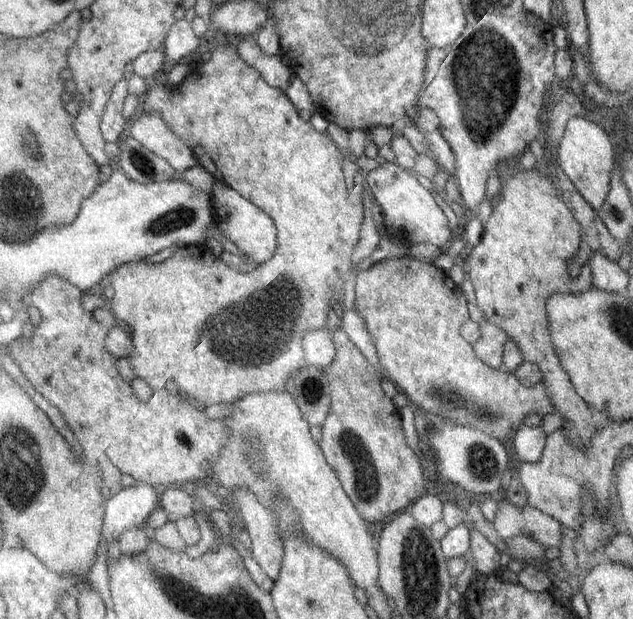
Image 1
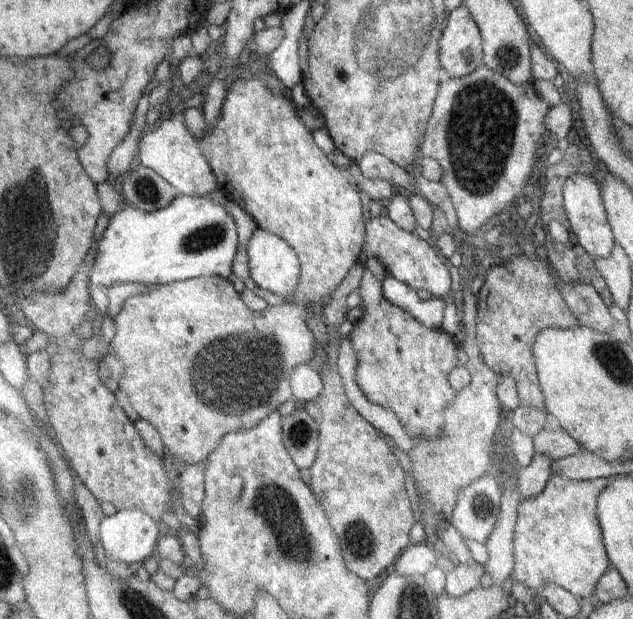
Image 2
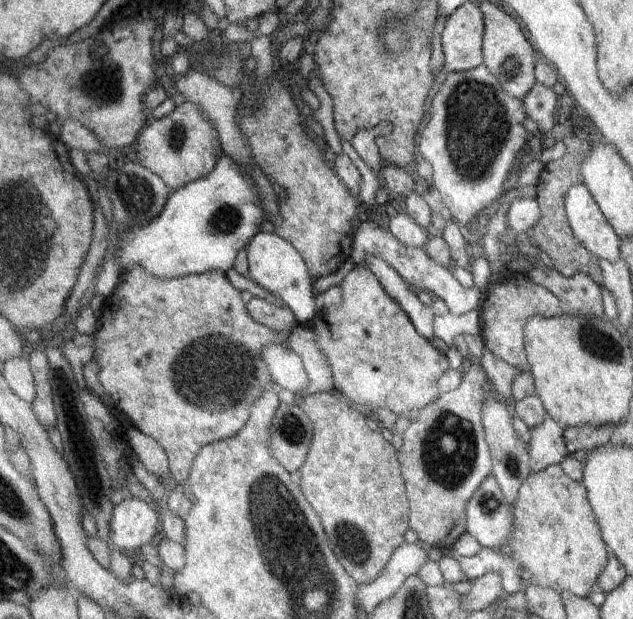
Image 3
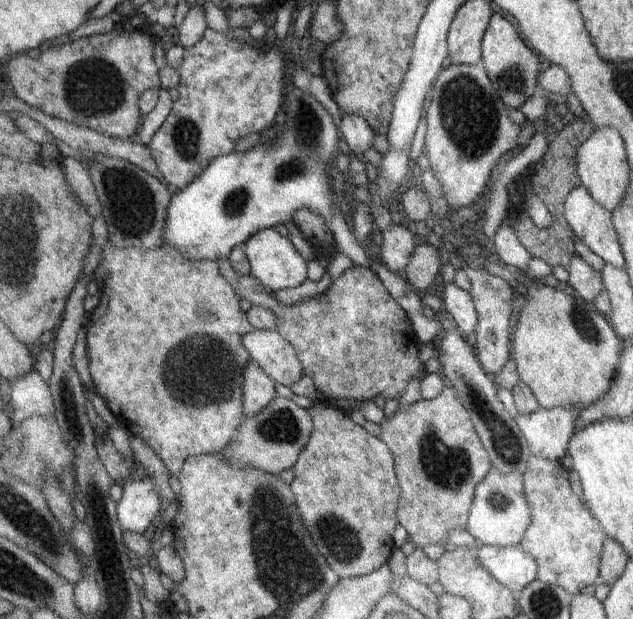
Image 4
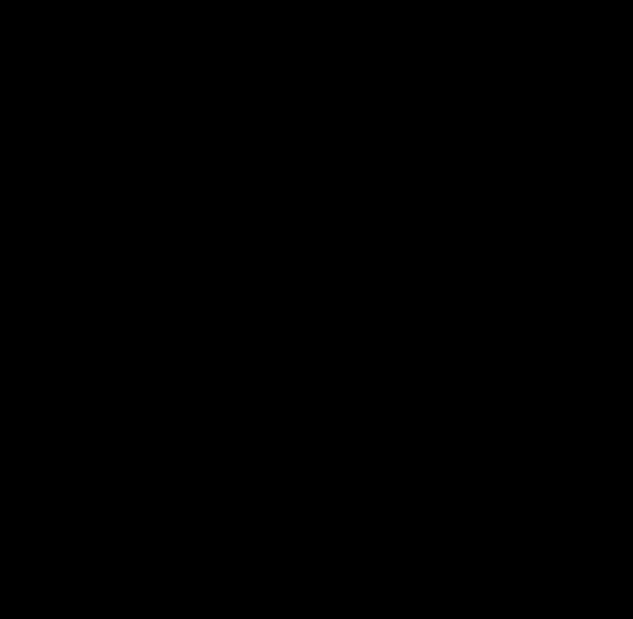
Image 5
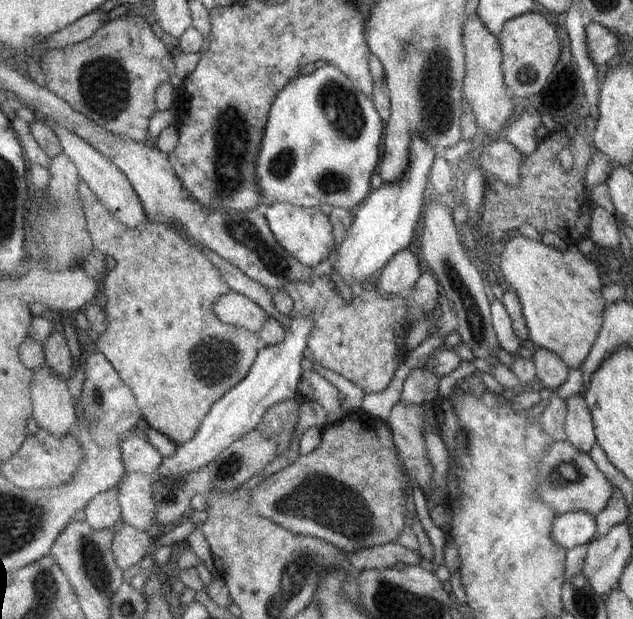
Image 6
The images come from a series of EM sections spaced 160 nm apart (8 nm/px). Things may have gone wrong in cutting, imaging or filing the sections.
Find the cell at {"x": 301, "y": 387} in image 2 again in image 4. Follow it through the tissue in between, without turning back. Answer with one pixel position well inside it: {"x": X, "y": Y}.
{"x": 271, "y": 350}

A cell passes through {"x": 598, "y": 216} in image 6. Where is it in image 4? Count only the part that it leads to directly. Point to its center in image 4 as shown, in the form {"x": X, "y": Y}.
{"x": 588, "y": 285}

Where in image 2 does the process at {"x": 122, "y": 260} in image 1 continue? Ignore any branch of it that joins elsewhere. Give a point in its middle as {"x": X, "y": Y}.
{"x": 195, "y": 237}

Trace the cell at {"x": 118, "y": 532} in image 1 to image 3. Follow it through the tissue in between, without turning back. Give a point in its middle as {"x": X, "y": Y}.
{"x": 134, "y": 525}

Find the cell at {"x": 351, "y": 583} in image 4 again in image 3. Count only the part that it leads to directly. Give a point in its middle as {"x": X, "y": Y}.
{"x": 406, "y": 562}

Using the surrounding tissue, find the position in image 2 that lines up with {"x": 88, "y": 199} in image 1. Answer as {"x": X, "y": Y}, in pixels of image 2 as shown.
{"x": 102, "y": 226}

